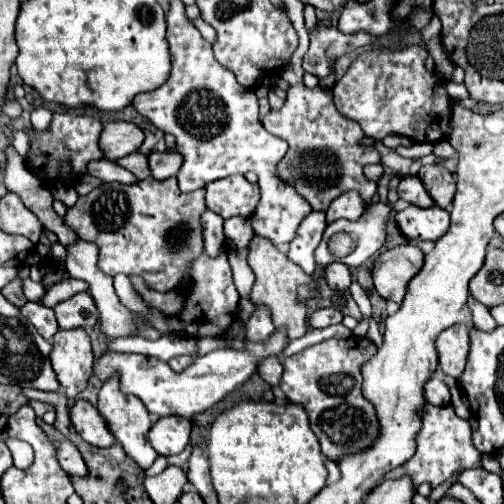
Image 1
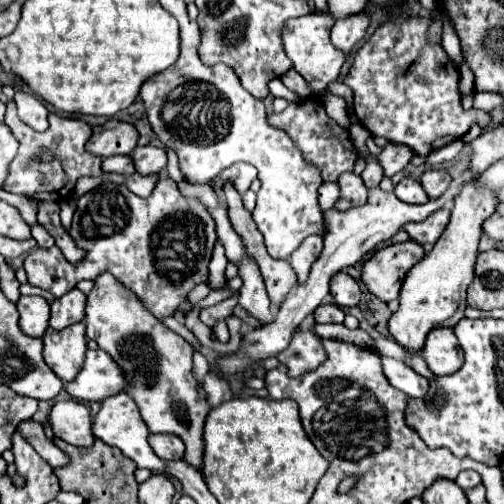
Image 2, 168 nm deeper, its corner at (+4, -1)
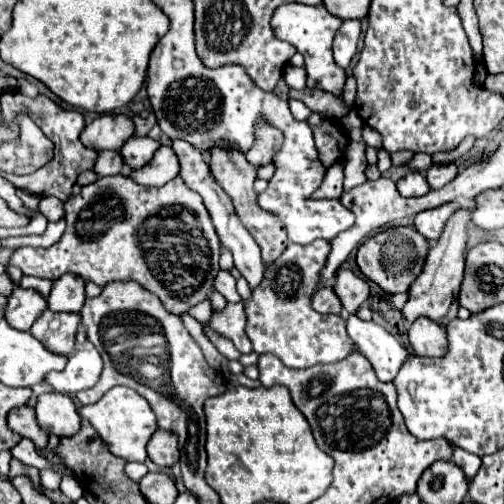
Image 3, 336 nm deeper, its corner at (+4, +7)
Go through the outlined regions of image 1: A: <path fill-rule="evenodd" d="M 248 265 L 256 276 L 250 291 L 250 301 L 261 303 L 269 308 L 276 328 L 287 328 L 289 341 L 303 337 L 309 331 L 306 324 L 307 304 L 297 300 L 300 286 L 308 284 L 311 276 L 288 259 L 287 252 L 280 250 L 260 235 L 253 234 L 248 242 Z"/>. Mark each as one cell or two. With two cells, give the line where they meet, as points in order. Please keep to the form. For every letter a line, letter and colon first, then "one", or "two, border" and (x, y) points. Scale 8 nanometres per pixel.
A: one

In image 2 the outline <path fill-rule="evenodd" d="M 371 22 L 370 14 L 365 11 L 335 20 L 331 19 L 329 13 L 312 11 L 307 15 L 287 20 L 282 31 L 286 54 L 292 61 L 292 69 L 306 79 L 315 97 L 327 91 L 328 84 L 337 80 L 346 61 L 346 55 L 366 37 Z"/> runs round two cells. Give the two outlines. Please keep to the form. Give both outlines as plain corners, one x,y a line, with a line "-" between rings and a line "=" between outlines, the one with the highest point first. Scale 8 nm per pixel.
312,11
307,15
287,20
282,31
284,48
292,61
292,69
306,79
315,97
327,91
328,84
337,80
340,69
346,61
346,54
339,51
331,42
331,25
332,19
329,13
=
365,11
347,18
332,20
331,42
334,46
348,55
355,45
359,45
367,35
372,20

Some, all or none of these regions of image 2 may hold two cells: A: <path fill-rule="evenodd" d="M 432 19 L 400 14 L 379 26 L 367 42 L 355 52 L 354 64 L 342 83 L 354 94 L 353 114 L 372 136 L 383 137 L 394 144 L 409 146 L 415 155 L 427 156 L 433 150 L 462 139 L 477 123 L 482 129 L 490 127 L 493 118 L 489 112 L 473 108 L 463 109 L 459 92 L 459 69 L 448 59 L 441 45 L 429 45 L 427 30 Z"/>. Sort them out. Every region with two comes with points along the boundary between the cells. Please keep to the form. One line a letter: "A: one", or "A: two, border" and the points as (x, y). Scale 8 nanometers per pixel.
A: one

